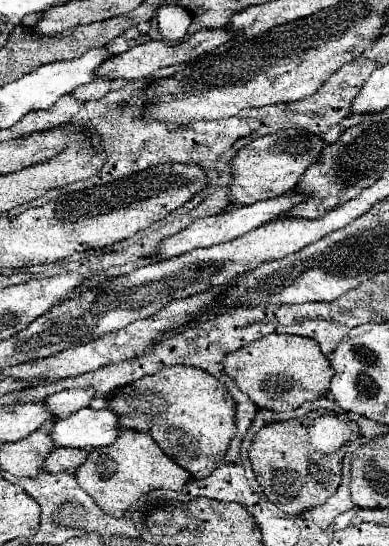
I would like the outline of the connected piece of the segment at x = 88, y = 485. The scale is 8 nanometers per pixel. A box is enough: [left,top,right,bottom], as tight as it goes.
[75,428,191,518]

